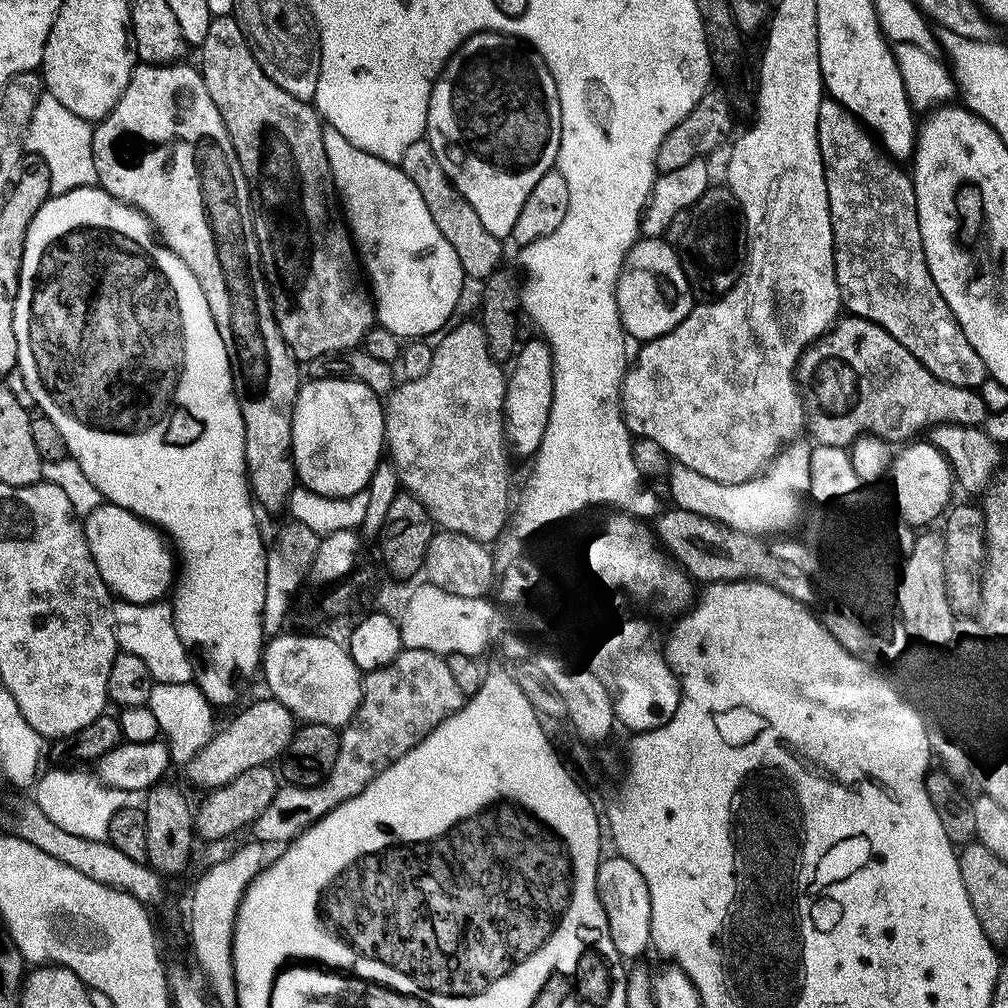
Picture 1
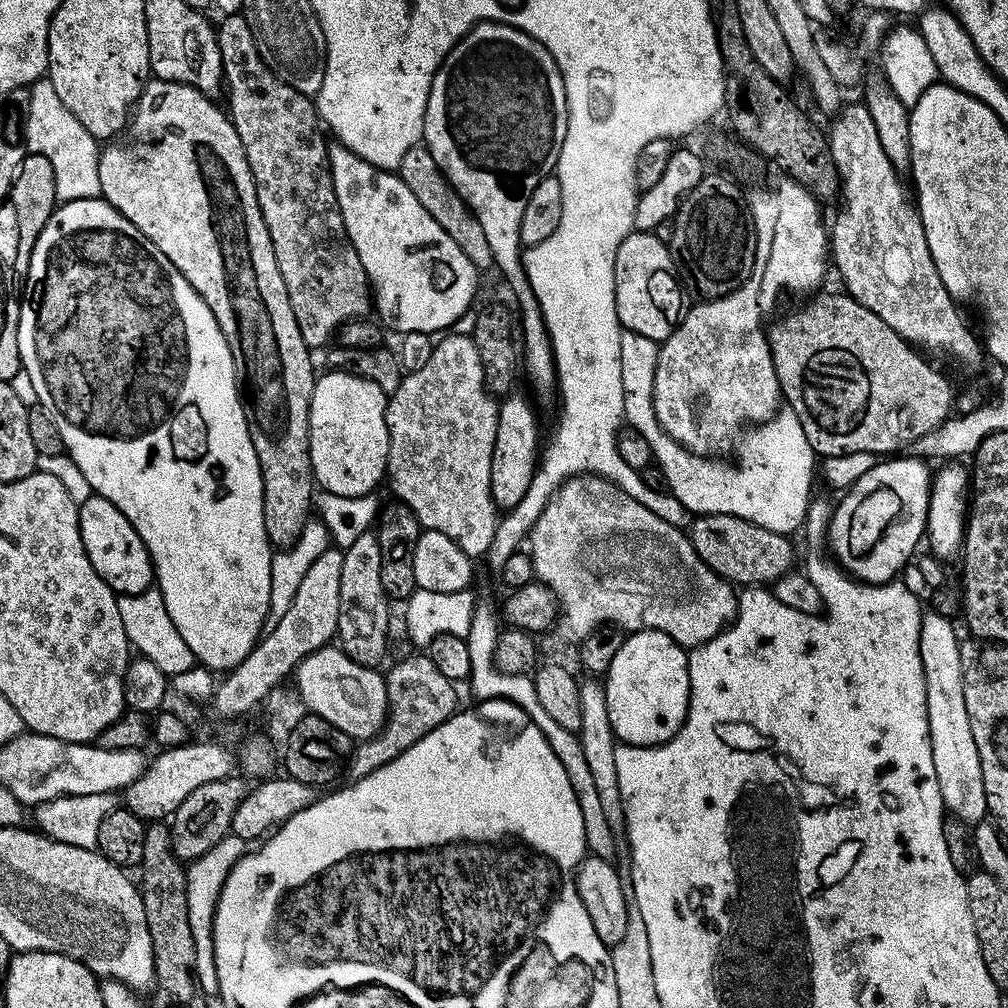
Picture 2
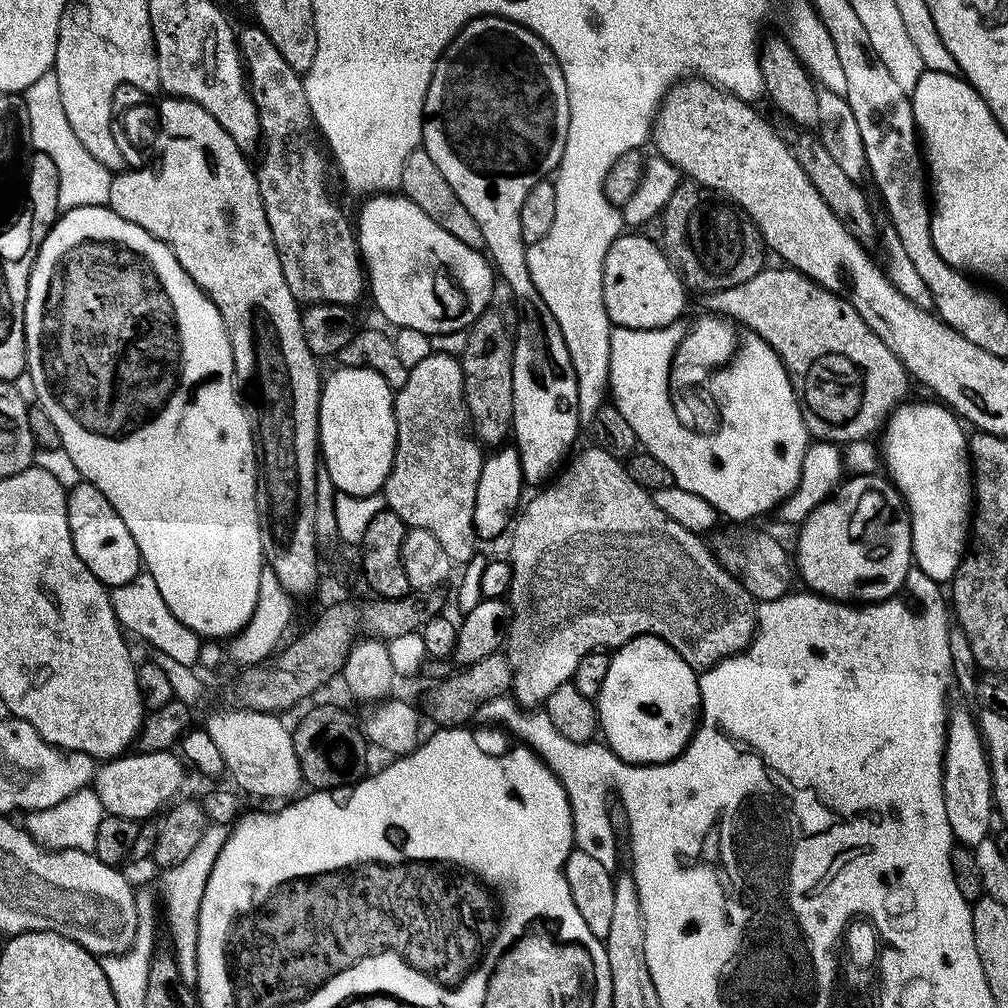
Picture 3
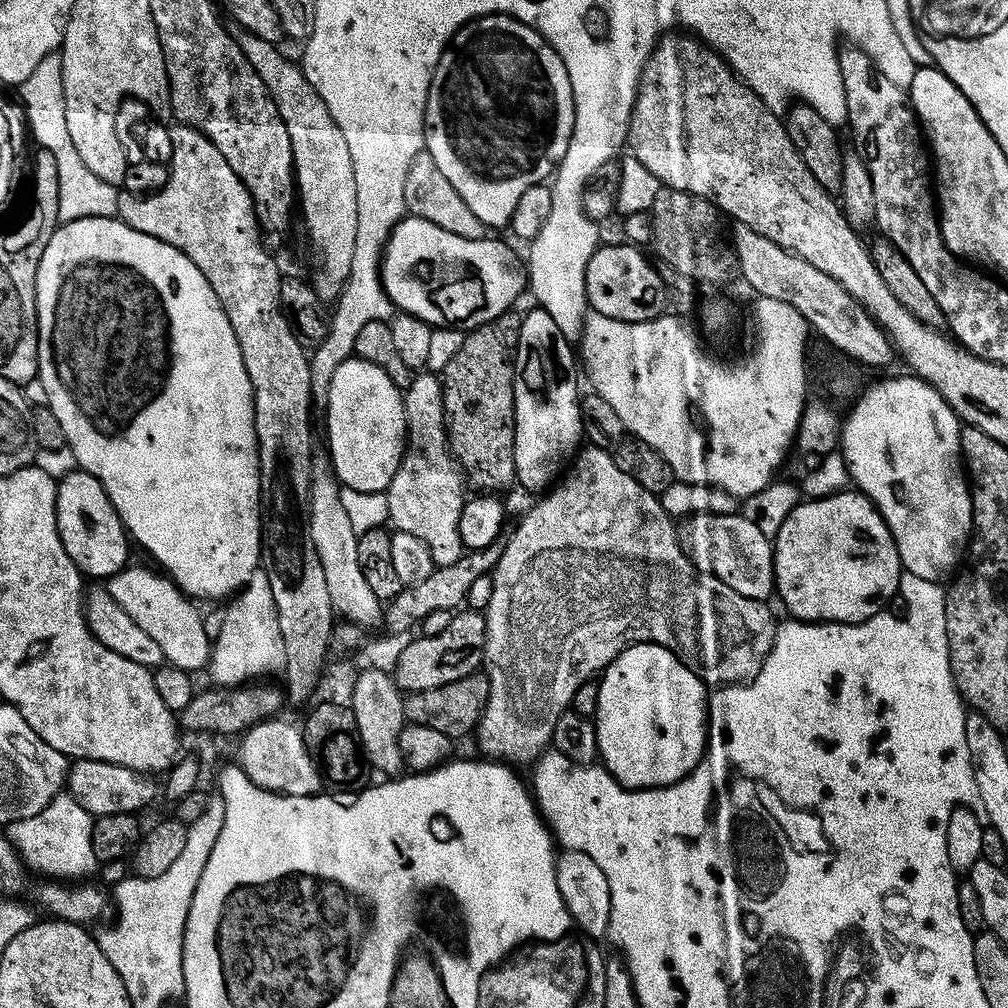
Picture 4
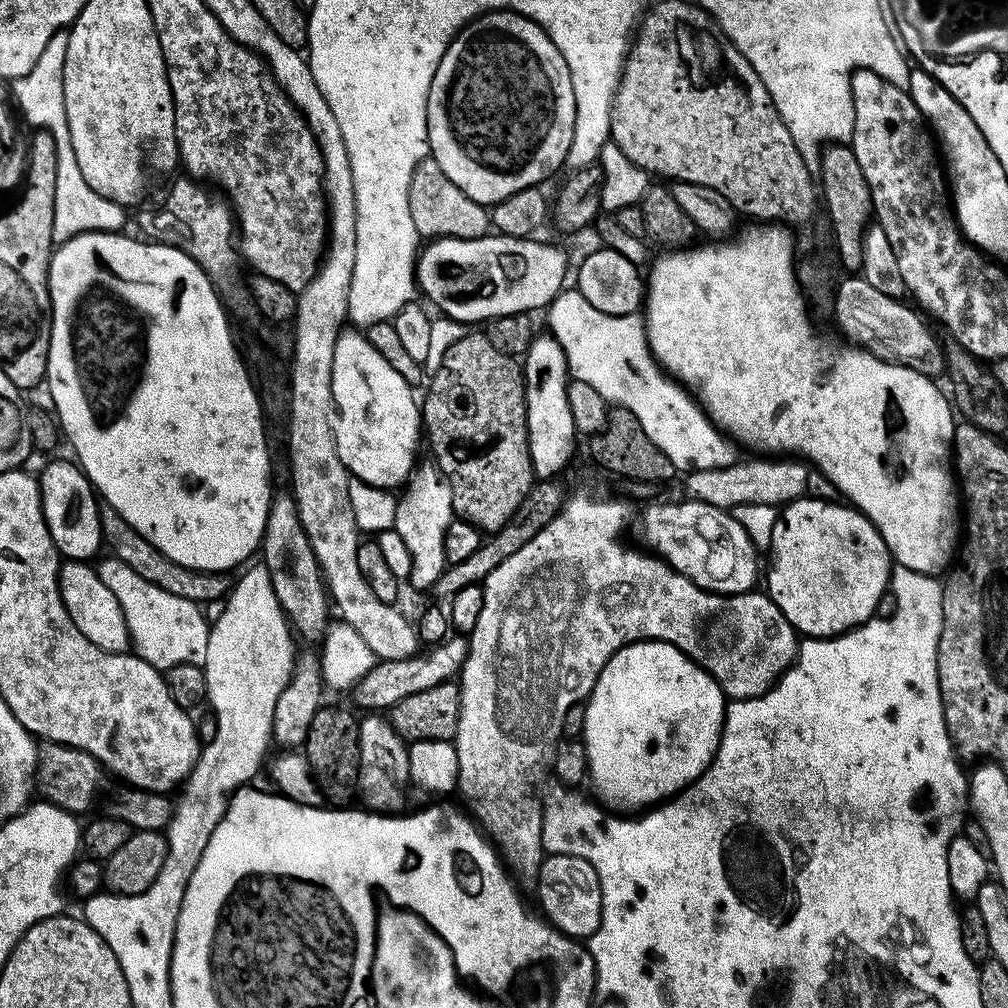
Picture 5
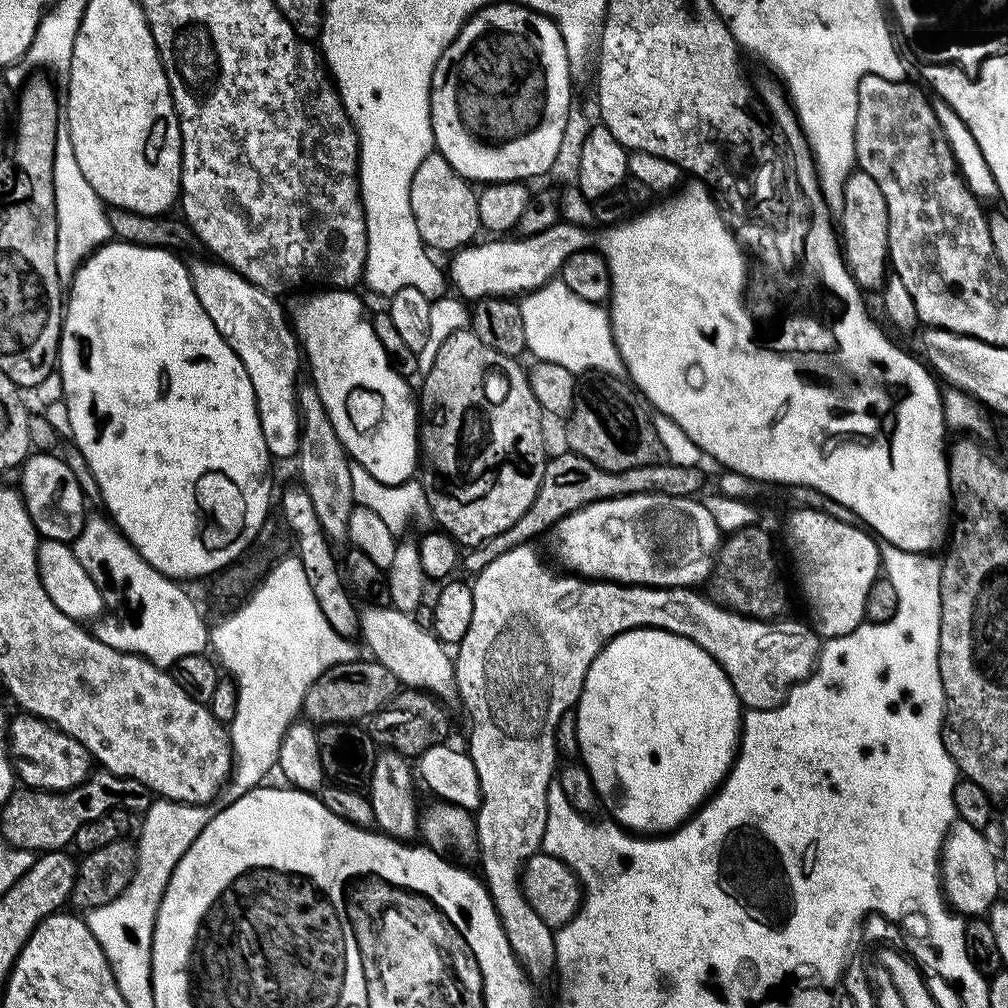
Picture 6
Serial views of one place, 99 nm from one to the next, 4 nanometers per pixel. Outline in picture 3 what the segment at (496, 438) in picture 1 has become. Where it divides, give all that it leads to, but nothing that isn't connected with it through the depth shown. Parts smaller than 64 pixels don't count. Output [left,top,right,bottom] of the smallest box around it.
[382,350,486,566]

